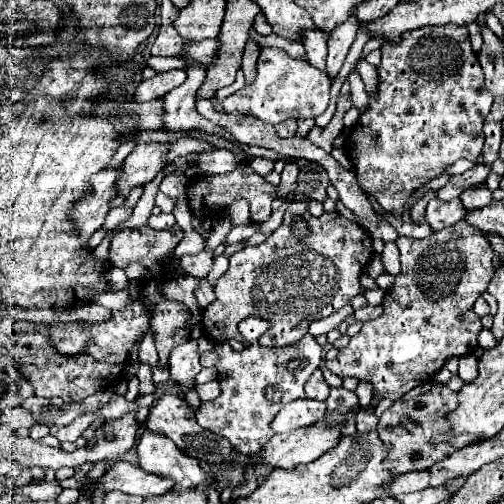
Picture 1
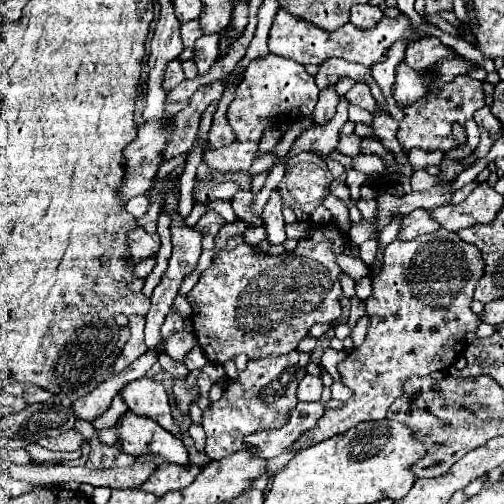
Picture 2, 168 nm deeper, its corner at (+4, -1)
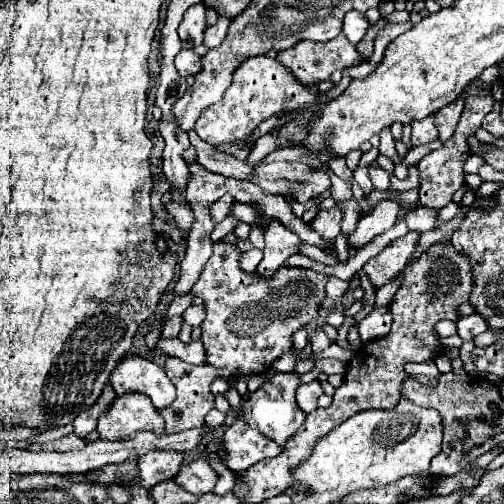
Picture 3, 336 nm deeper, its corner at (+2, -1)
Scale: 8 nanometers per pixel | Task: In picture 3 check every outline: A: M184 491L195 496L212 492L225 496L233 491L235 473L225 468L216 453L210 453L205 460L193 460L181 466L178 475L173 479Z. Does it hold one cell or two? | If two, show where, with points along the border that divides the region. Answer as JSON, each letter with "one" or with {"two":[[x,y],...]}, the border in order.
{"A":{"two":[[207,459],[218,475],[212,491]]}}

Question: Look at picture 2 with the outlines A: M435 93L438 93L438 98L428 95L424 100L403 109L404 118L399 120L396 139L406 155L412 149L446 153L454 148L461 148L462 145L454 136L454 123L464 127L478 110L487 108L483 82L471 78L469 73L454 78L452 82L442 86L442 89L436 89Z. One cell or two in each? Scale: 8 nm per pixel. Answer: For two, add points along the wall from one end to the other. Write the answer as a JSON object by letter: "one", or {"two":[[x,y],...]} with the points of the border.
{"A":"one"}

